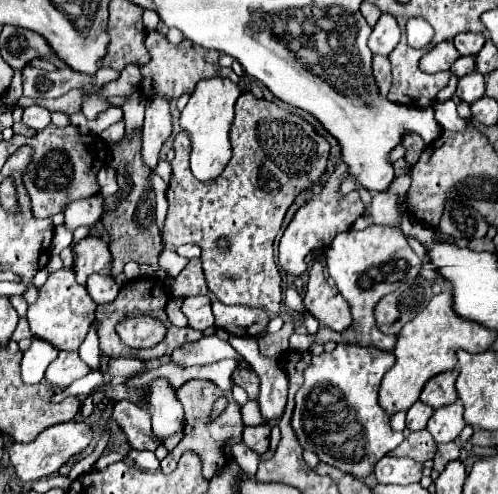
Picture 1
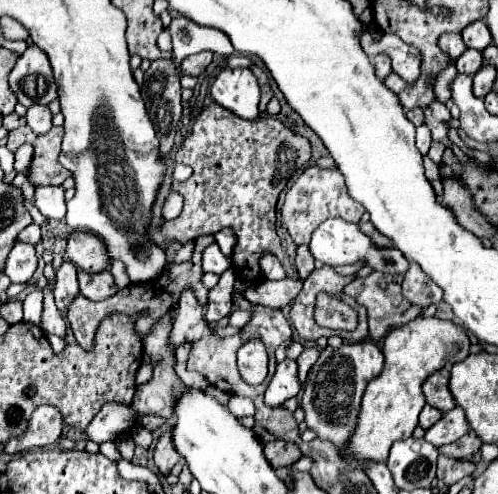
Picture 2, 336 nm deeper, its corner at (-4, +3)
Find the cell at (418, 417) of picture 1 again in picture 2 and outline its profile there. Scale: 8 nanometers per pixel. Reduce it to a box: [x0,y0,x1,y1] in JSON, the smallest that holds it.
[419,405,441,429]

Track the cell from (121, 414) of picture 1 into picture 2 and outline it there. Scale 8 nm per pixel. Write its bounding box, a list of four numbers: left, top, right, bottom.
[155,433,181,477]

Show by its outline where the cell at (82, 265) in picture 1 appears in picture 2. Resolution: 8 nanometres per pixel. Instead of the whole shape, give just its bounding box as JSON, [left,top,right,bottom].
[67,231,109,273]

